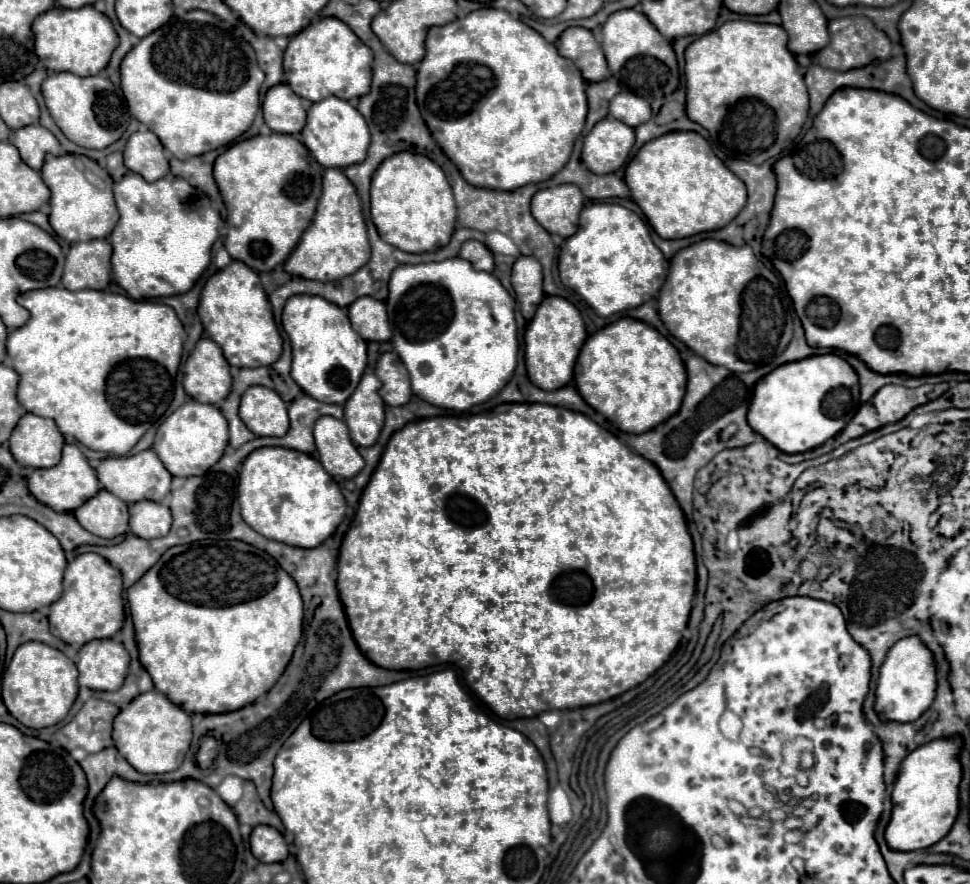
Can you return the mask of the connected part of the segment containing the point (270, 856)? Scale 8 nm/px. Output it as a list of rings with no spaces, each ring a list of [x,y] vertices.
[[[255,826],[251,832],[251,852],[259,862],[283,862],[289,854],[283,836],[273,826]]]

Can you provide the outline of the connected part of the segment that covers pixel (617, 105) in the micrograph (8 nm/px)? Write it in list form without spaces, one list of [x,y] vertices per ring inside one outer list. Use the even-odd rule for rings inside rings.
[[[623,92],[611,100],[609,114],[613,118],[625,122],[631,128],[637,128],[639,124],[643,124],[651,118],[651,106],[647,100],[635,96],[631,92]]]

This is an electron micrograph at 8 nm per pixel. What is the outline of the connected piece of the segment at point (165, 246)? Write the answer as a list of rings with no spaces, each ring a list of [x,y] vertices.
[[[127,172],[121,182],[113,186],[117,210],[121,214],[109,240],[113,246],[111,256],[113,281],[135,300],[161,298],[189,292],[201,278],[211,262],[211,246],[219,238],[223,226],[221,214],[211,206],[211,200],[183,178],[165,176],[157,182],[145,182],[139,174]]]

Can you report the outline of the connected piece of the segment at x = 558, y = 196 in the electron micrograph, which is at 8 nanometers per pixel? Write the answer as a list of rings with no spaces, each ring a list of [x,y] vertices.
[[[559,184],[539,190],[533,196],[531,214],[549,234],[569,238],[577,230],[583,200],[585,198],[577,186]]]

